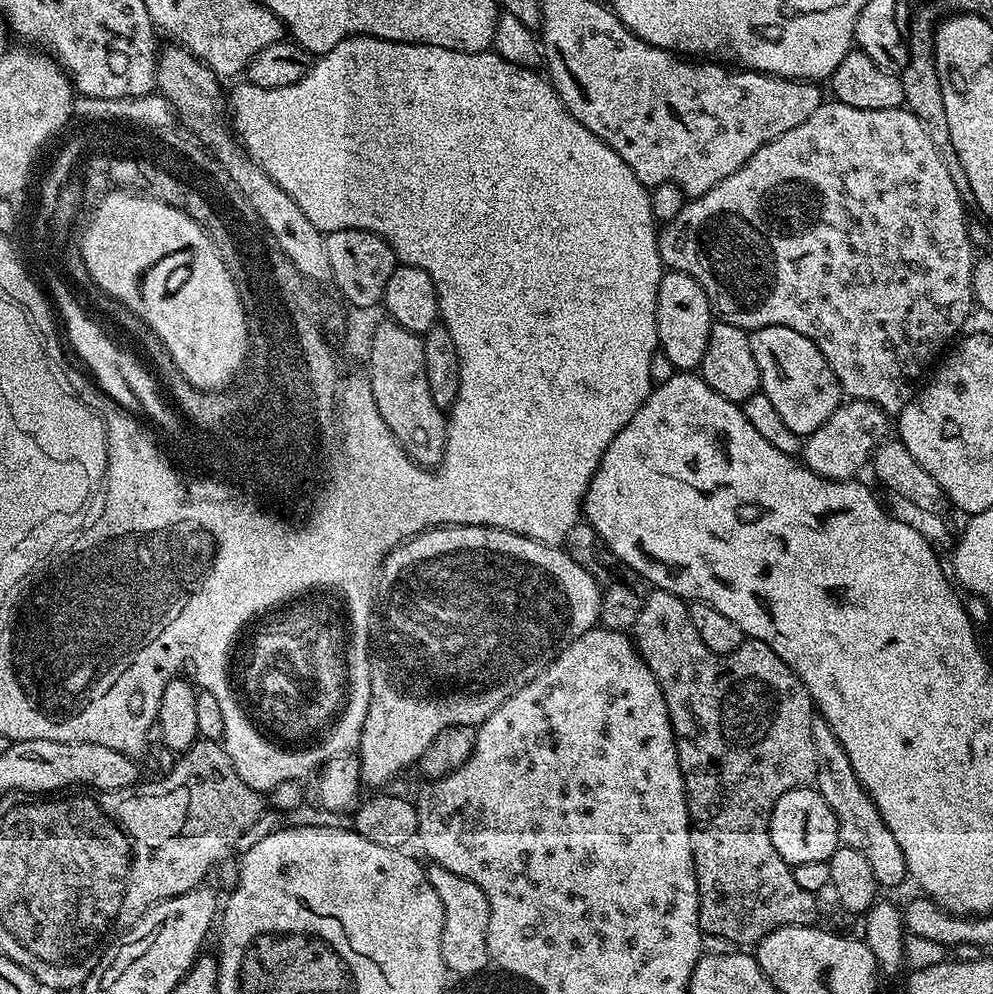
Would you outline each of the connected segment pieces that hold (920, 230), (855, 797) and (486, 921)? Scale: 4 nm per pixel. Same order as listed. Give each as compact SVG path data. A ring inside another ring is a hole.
M822 102L802 126L786 130L778 138L766 142L730 178L722 178L718 186L706 194L689 199L678 218L667 221L659 229L660 260L665 269L690 274L712 303L713 313L723 323L745 330L766 326L786 326L798 330L817 346L826 362L834 370L840 391L854 400L868 400L889 414L899 414L917 395L916 379L924 367L936 356L936 351L963 326L974 312L972 295L972 267L977 253L972 253L972 236L968 233L968 220L964 217L964 200L950 173L939 157L929 134L914 113L904 106L890 110L858 110L839 102Z
M819 714L812 718L812 737L816 751L814 787L834 810L841 845L858 850L858 854L866 857L881 889L898 887L903 880L909 879L906 854L902 854L902 846L898 846L894 834L890 834L890 826L886 826L882 814L878 814L878 806L874 806L872 799L868 797L868 791L858 782L854 766L850 766L850 758L846 750L842 750L842 742L838 742L834 730L830 730L828 723Z
M427 865L428 881L434 886L434 894L442 902L444 929L442 930L442 958L449 973L455 976L472 976L489 967L488 927L490 926L490 902L486 894L474 882L458 874L450 874L442 866Z

